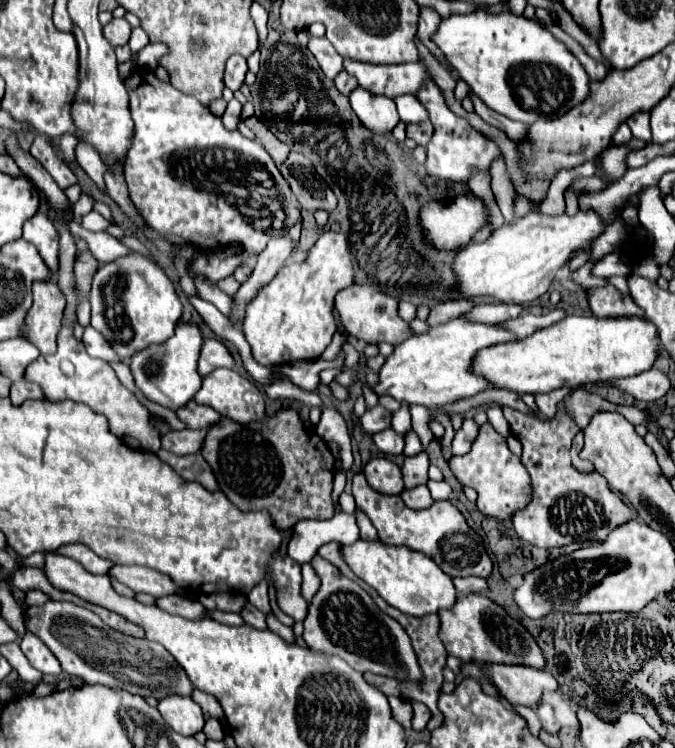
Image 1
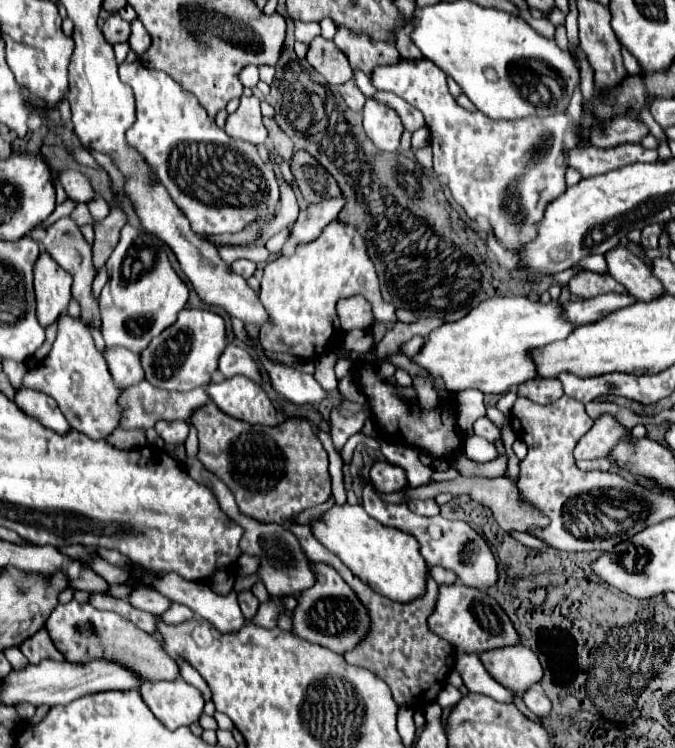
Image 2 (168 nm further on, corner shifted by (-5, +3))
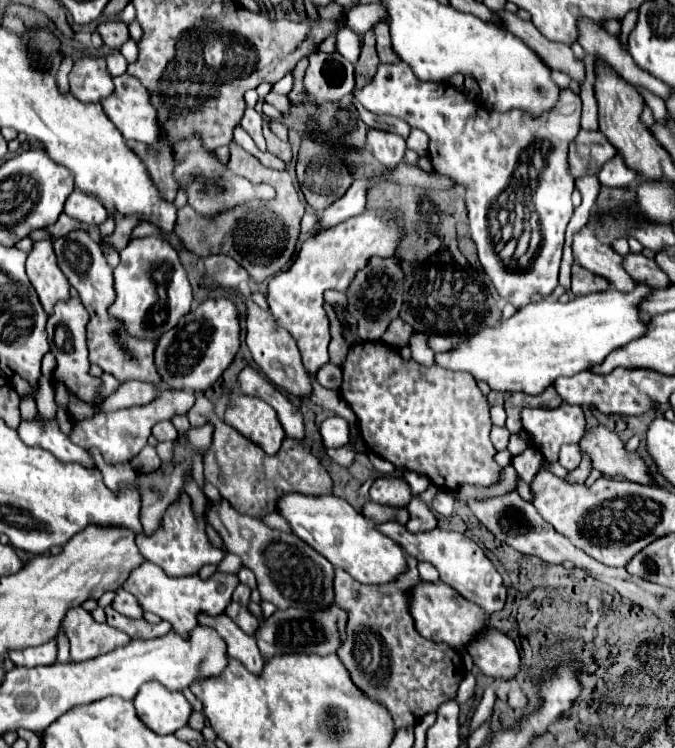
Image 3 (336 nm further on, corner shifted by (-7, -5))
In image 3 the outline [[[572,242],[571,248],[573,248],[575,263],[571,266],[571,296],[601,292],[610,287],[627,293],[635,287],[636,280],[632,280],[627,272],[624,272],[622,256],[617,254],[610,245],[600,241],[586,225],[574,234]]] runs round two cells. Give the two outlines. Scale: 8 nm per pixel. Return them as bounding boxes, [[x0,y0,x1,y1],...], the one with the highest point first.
[[571,225,636,292],[571,263,609,296]]

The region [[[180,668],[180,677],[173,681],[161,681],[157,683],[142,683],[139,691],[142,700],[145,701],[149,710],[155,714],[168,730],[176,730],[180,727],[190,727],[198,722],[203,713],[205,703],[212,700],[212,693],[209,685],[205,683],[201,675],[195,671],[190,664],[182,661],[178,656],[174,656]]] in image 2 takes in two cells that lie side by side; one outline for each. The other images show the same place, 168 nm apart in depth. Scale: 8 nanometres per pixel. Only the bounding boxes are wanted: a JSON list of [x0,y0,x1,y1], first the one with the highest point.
[[174,656,212,702],[139,677,206,731]]

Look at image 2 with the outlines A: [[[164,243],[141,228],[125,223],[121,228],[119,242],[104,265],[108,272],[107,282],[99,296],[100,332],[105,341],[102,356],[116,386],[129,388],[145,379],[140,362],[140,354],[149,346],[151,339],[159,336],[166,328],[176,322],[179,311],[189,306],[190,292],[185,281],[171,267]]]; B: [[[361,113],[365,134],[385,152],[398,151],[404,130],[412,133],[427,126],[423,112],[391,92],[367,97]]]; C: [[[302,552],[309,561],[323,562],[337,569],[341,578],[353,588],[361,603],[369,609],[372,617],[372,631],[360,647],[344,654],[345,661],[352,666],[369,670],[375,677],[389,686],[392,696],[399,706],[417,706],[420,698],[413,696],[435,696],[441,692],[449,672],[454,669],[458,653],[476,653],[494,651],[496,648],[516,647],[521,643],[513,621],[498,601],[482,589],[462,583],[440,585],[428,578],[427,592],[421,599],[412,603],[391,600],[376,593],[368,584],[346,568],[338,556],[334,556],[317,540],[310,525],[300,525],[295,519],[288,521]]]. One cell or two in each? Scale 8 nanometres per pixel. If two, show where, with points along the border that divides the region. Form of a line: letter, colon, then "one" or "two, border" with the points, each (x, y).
A: two, border (105, 345), (111, 344), (127, 347), (139, 355)
B: two, border (373, 97), (386, 103), (399, 116), (404, 129)
C: two, border (440, 585), (436, 603), (427, 618), (427, 624), (432, 631), (448, 641), (457, 653)

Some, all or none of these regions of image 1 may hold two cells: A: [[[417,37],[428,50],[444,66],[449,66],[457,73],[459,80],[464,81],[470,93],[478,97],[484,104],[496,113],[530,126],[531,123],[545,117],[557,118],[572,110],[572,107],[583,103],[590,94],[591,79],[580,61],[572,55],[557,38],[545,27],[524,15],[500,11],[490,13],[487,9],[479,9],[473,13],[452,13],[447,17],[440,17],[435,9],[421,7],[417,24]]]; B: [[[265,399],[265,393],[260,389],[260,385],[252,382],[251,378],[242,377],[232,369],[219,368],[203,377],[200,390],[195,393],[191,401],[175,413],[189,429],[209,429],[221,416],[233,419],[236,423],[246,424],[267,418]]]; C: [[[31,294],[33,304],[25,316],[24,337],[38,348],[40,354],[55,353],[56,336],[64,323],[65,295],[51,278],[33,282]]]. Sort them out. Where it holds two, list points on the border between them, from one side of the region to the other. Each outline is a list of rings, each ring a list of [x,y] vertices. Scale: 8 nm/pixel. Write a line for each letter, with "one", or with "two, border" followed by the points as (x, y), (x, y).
A: two, border (441, 17), (435, 31), (430, 36), (430, 40), (448, 65)
B: two, border (192, 398), (198, 403), (211, 406), (221, 415)
C: one

